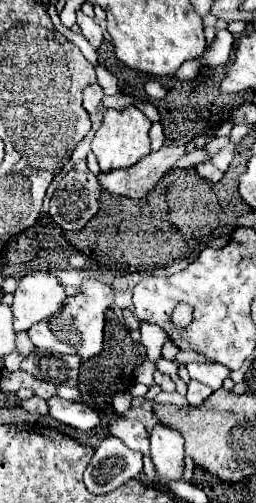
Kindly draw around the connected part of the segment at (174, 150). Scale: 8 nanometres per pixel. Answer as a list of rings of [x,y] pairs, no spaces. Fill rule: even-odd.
[[[162,146],[158,152],[150,152],[132,168],[100,174],[98,180],[104,192],[130,196],[134,200],[146,196],[158,180],[172,168],[172,164],[186,154],[186,146]]]

